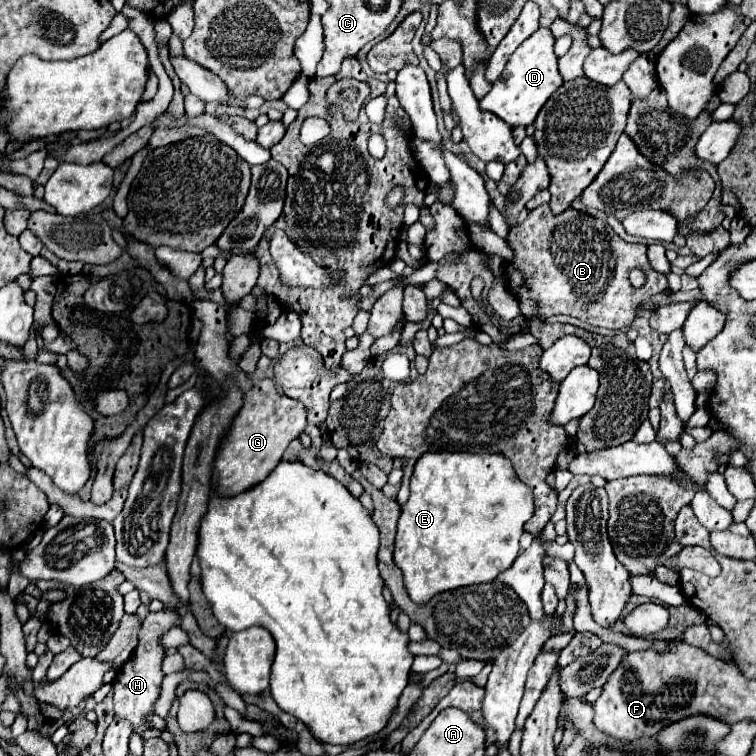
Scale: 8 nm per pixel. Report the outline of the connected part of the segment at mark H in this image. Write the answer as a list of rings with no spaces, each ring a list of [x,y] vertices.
[[[162,608],[160,612],[150,612],[142,624],[140,630],[140,644],[136,652],[132,654],[130,664],[118,670],[116,680],[114,680],[114,708],[116,716],[122,720],[128,720],[132,724],[132,730],[142,736],[146,730],[152,728],[148,722],[148,714],[154,714],[154,704],[160,698],[162,692],[162,660],[164,660],[164,646],[160,642],[162,634],[166,634],[170,628],[176,626],[176,612],[170,608]]]

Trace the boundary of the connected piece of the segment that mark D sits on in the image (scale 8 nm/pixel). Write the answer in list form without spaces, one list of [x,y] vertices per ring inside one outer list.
[[[538,28],[528,40],[524,40],[510,56],[502,76],[494,82],[492,90],[480,100],[480,108],[494,112],[512,128],[534,124],[540,108],[564,84],[558,70],[558,56],[554,54],[554,42],[556,38],[550,28]]]

